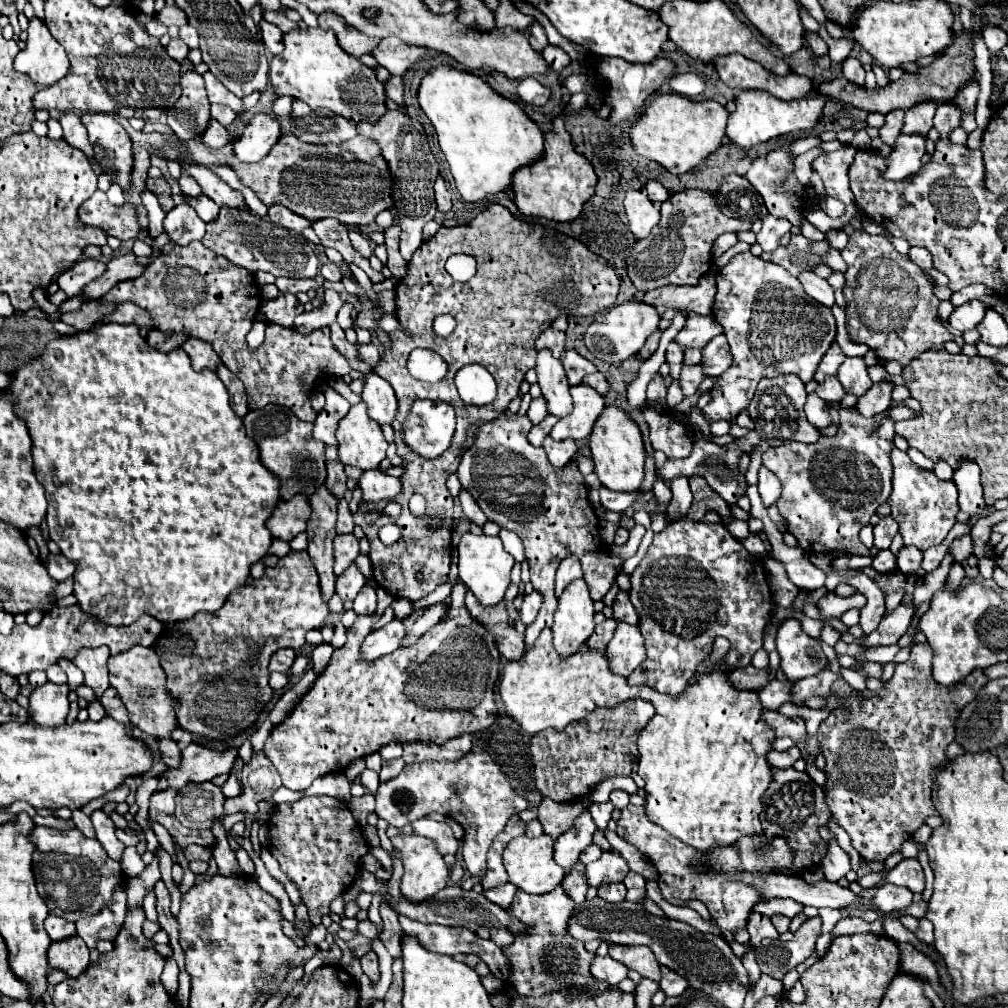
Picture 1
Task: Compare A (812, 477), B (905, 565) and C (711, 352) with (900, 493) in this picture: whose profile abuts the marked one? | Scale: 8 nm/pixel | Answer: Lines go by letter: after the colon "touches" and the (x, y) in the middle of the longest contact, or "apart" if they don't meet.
A: touches (892, 474)
B: touches (914, 546)
C: apart

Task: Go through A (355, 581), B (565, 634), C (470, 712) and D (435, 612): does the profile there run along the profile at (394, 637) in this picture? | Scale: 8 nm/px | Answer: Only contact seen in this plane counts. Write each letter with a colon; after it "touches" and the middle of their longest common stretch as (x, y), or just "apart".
A: apart
B: apart
C: touches (374, 659)
D: touches (404, 633)

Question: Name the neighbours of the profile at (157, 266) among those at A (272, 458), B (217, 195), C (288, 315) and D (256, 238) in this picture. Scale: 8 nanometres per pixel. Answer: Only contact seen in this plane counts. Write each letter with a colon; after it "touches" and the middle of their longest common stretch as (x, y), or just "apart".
A: touches (285, 407)
B: apart
C: touches (279, 325)
D: touches (227, 258)

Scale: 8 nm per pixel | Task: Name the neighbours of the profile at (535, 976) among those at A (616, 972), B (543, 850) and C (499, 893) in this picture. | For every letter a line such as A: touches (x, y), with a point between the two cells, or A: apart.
A: touches (589, 969)
B: touches (538, 894)
C: touches (512, 899)

